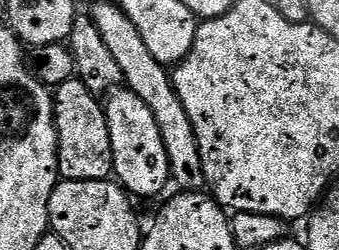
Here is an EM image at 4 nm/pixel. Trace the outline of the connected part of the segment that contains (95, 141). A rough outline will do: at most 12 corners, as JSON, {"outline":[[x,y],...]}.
{"outline":[[79,78],[54,88],[59,174],[112,174],[107,113]]}

